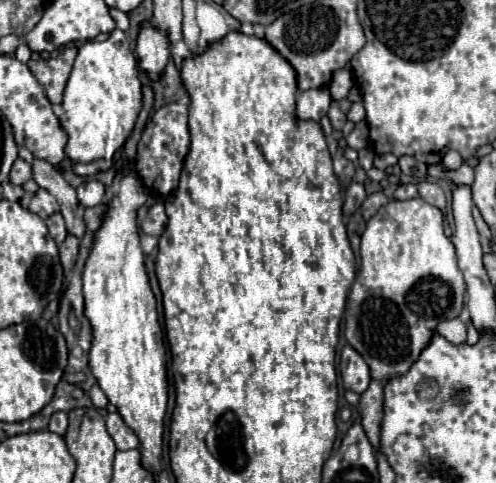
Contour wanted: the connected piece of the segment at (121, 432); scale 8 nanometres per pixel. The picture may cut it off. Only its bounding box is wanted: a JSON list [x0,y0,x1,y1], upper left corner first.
[106,412,140,450]

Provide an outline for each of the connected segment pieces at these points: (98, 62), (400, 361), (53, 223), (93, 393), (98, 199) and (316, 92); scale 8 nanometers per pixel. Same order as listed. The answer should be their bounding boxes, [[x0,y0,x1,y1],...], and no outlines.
[[58,28,142,162],[344,198,466,380],[46,212,68,244],[90,384,108,408],[76,180,106,208],[296,88,332,122]]

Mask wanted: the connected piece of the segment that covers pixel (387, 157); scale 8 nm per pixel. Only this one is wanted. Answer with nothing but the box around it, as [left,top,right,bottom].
[373,154,398,170]

